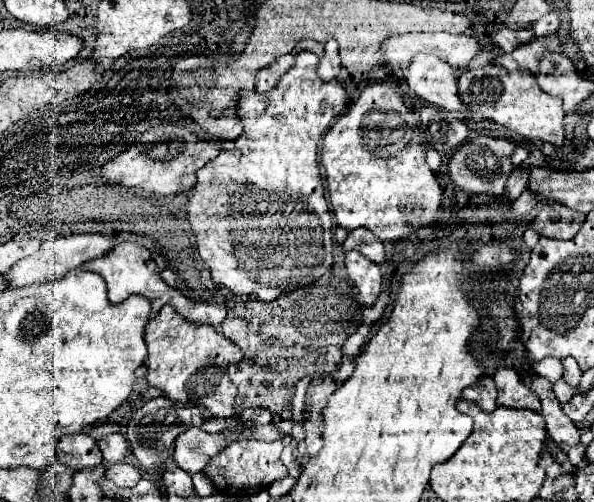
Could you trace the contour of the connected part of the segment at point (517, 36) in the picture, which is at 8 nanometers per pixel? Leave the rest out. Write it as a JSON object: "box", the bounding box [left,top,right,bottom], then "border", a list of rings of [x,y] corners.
{"box":[491,25,535,51],"border":[[[499,25],[497,31],[493,33],[491,41],[493,41],[493,47],[497,47],[497,49],[501,49],[501,51],[513,51],[515,45],[521,45],[523,41],[529,41],[529,39],[533,39],[533,37],[535,37],[535,35],[533,35],[533,31],[529,31],[529,29],[513,31],[513,29],[505,27],[505,25]]]}

